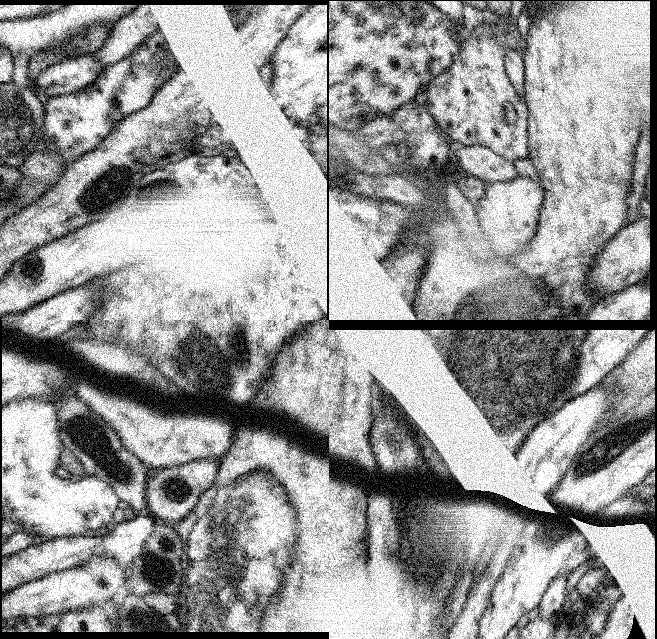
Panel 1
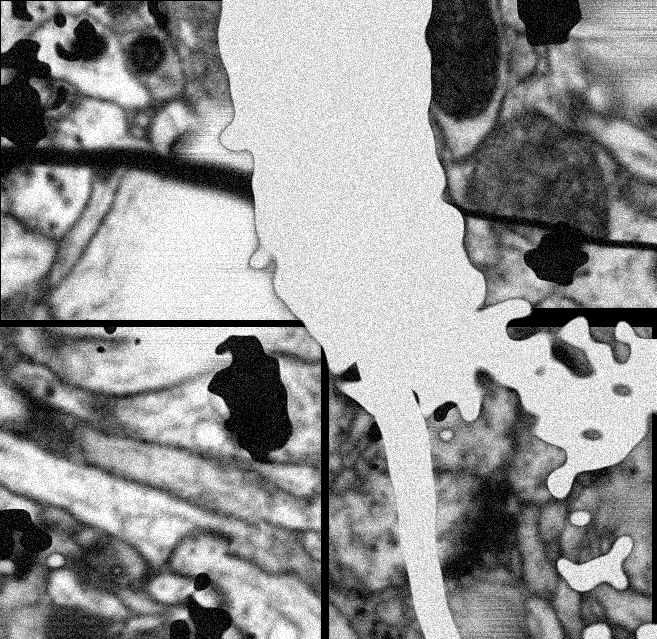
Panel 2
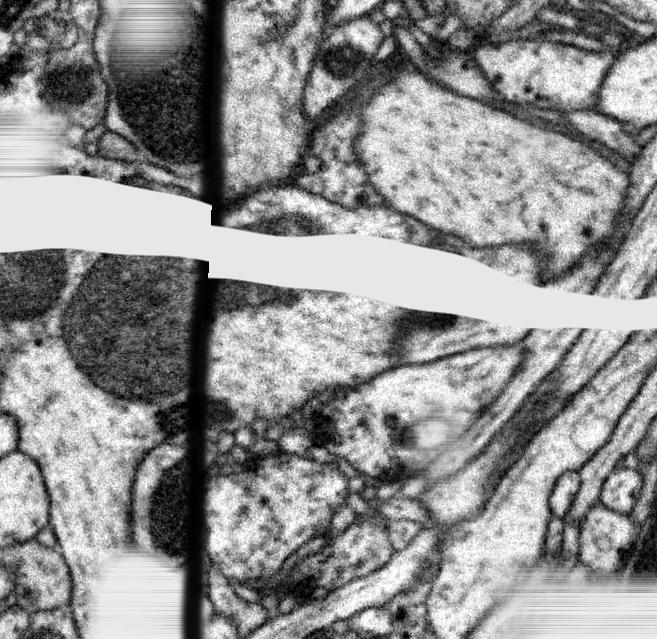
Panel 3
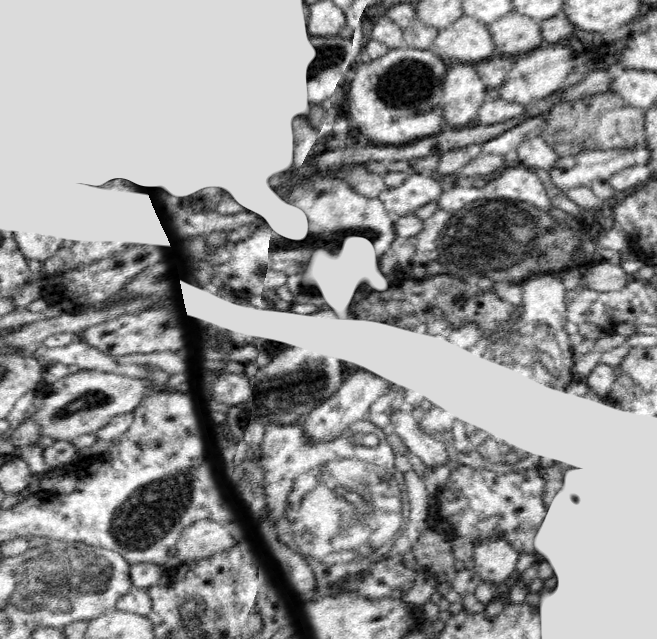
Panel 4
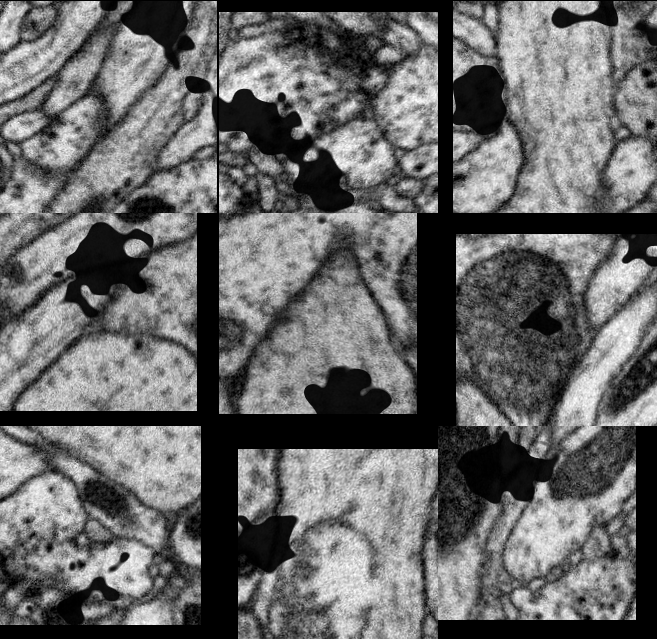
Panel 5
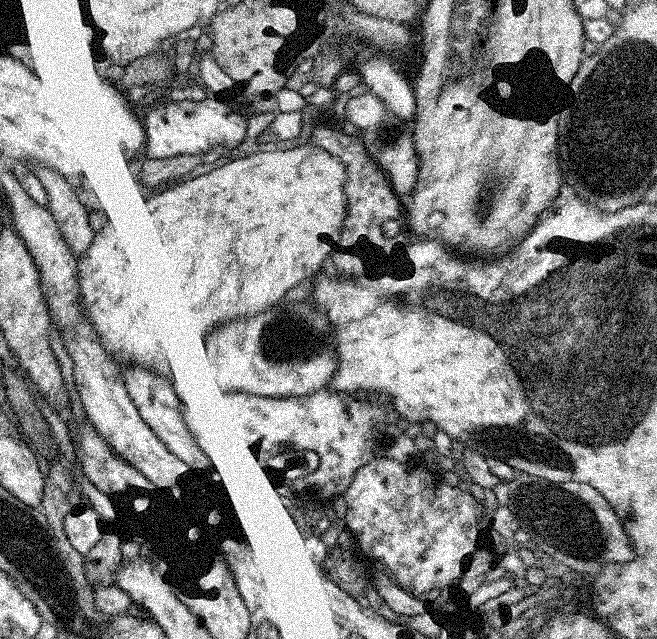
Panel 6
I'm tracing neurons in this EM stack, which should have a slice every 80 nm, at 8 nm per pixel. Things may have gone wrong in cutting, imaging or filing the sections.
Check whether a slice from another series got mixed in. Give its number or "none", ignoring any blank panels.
4

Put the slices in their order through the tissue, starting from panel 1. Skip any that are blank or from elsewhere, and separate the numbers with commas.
1, 5, 2, 3, 6

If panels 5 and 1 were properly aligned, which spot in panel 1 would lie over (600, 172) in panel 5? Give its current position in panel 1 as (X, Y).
(621, 235)

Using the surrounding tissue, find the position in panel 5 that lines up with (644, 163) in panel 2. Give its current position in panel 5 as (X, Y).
(628, 319)

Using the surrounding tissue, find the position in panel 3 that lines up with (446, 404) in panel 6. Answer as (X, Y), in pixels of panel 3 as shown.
(239, 390)

